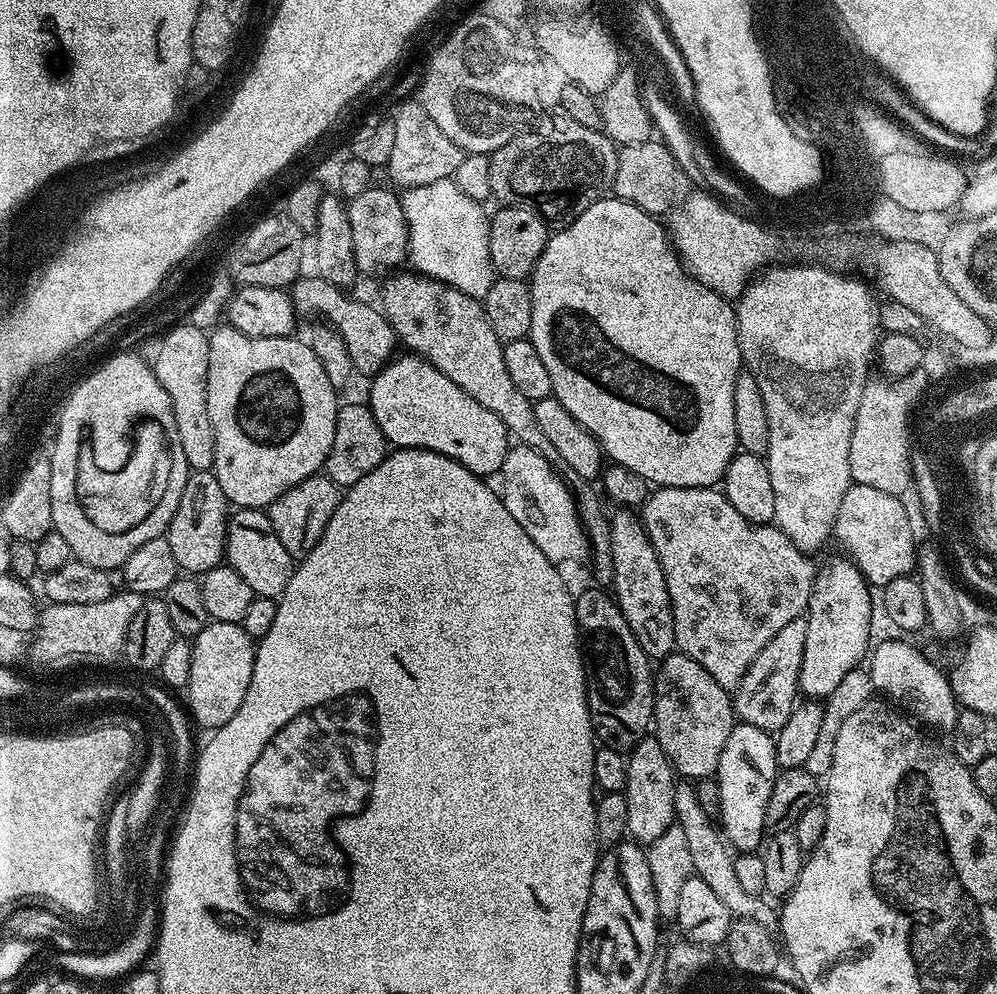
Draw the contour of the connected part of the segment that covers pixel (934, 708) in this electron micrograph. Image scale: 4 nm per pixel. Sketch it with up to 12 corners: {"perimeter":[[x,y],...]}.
{"perimeter":[[888,640],[872,687],[921,725],[950,730],[958,701],[945,669]]}

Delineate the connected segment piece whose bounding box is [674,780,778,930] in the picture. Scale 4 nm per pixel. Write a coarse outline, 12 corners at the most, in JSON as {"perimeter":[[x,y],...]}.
{"perimeter":[[691,781],[677,783],[675,821],[693,873],[733,917],[771,930],[778,914],[735,877],[733,855]]}

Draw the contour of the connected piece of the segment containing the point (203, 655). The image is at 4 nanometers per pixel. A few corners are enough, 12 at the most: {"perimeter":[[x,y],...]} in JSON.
{"perimeter":[[208,622],[192,640],[191,719],[221,728],[242,706],[256,644]]}

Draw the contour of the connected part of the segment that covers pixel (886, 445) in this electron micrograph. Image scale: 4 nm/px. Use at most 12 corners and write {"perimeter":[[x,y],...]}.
{"perimeter":[[869,379],[850,434],[854,484],[903,497],[904,408]]}

